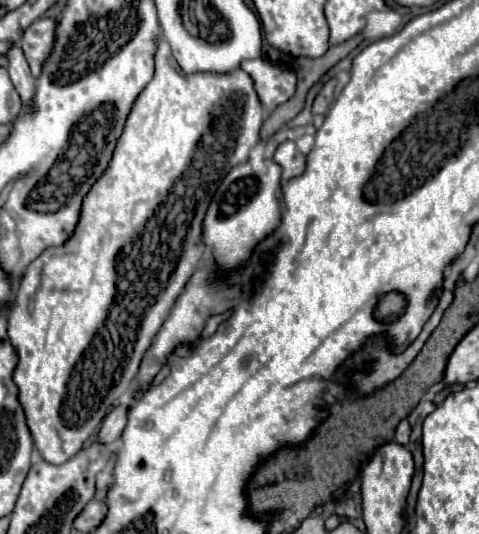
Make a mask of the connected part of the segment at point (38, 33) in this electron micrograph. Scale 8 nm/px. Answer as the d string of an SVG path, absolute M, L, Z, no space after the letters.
M40 18L22 36L20 46L24 50L24 56L30 64L34 78L40 78L44 62L50 58L50 54L54 50L56 30L58 30L56 18Z

